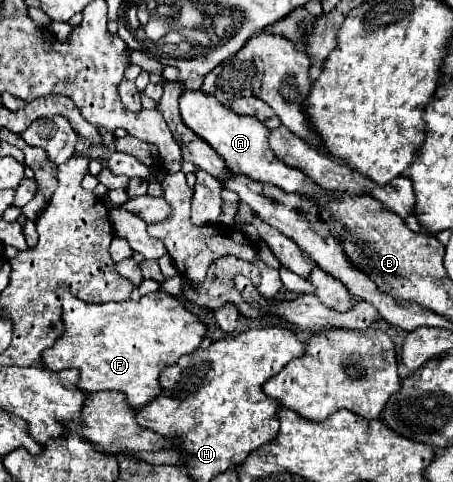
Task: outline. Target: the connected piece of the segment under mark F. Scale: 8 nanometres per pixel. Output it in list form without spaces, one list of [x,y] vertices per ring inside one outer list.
[[[153,292],[135,300],[125,302],[109,302],[109,304],[85,304],[75,296],[63,298],[63,334],[57,342],[41,354],[41,366],[47,370],[63,370],[77,368],[79,382],[77,388],[83,392],[101,392],[115,390],[123,392],[129,406],[145,406],[159,394],[159,374],[163,368],[173,366],[183,354],[193,352],[199,342],[205,338],[205,326],[199,322],[195,314],[191,314],[179,298],[173,298],[165,292]]]

